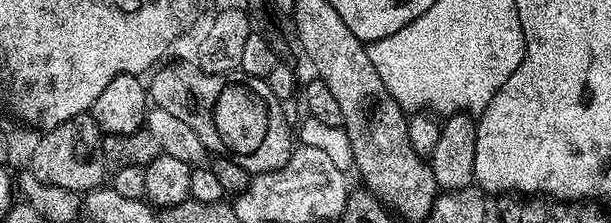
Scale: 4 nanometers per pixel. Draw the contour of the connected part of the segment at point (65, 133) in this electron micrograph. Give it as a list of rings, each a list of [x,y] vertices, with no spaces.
[[[91,112],[79,113],[74,115],[74,119],[66,119],[66,123],[47,130],[41,137],[44,138],[32,149],[30,165],[31,173],[39,181],[45,181],[54,187],[66,187],[66,191],[74,191],[81,195],[105,184],[106,162],[100,146],[102,134]]]

